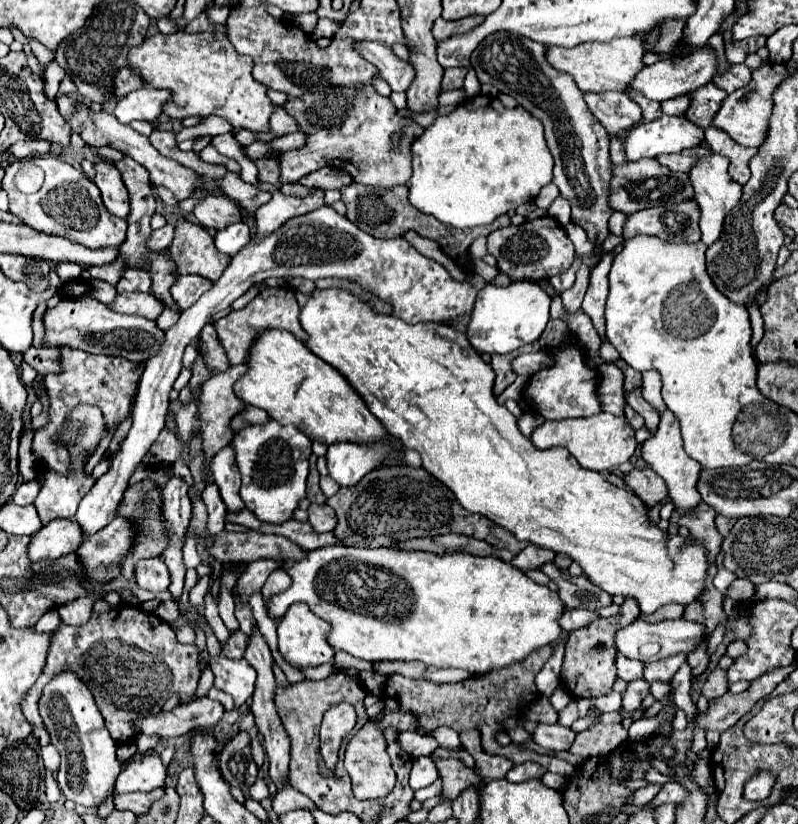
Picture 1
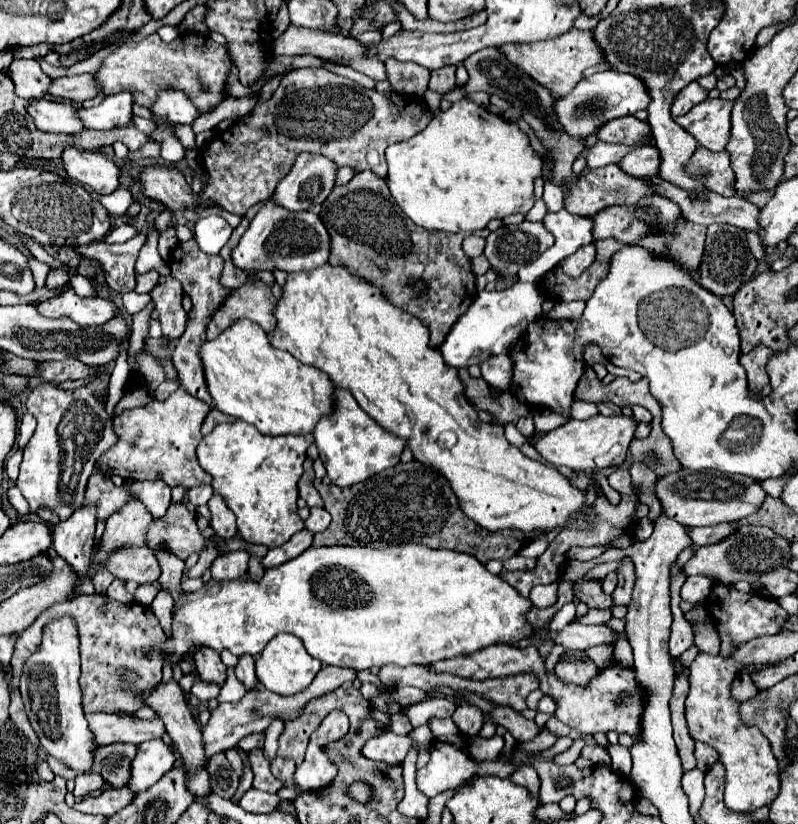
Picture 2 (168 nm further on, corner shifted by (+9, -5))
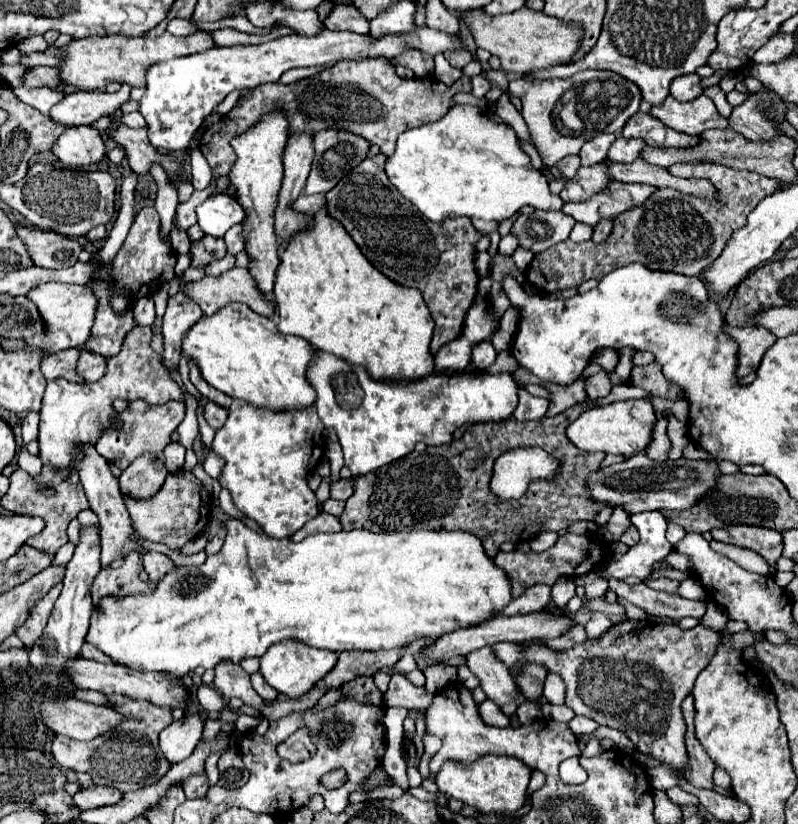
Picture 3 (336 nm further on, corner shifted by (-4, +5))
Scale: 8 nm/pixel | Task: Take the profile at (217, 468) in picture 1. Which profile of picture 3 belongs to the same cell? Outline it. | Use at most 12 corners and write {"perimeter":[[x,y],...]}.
{"perimeter":[[225,522],[219,554],[103,598],[87,642],[185,676],[295,638],[403,648],[509,578],[467,532]]}

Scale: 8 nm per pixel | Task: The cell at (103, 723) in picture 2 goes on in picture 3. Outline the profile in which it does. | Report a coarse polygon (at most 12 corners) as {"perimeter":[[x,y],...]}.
{"perimeter":[[77,698],[45,702],[45,724],[93,740],[121,724],[109,706]]}

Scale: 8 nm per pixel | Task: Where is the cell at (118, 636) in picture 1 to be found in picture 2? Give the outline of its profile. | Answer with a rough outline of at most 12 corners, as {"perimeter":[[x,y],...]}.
{"perimeter":[[98,592],[50,606],[18,636],[14,686],[44,624],[80,630],[88,712],[132,714],[160,682],[150,608]]}

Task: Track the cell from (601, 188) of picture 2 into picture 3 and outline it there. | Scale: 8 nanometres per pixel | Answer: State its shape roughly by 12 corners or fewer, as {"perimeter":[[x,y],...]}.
{"perimeter":[[609,164],[581,166],[565,182],[565,202],[585,202],[615,182]]}

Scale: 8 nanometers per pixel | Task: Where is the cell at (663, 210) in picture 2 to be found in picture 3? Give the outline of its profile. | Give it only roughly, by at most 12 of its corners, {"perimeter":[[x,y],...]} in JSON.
{"perimeter":[[613,182],[563,212],[595,226],[653,196],[649,184]]}

